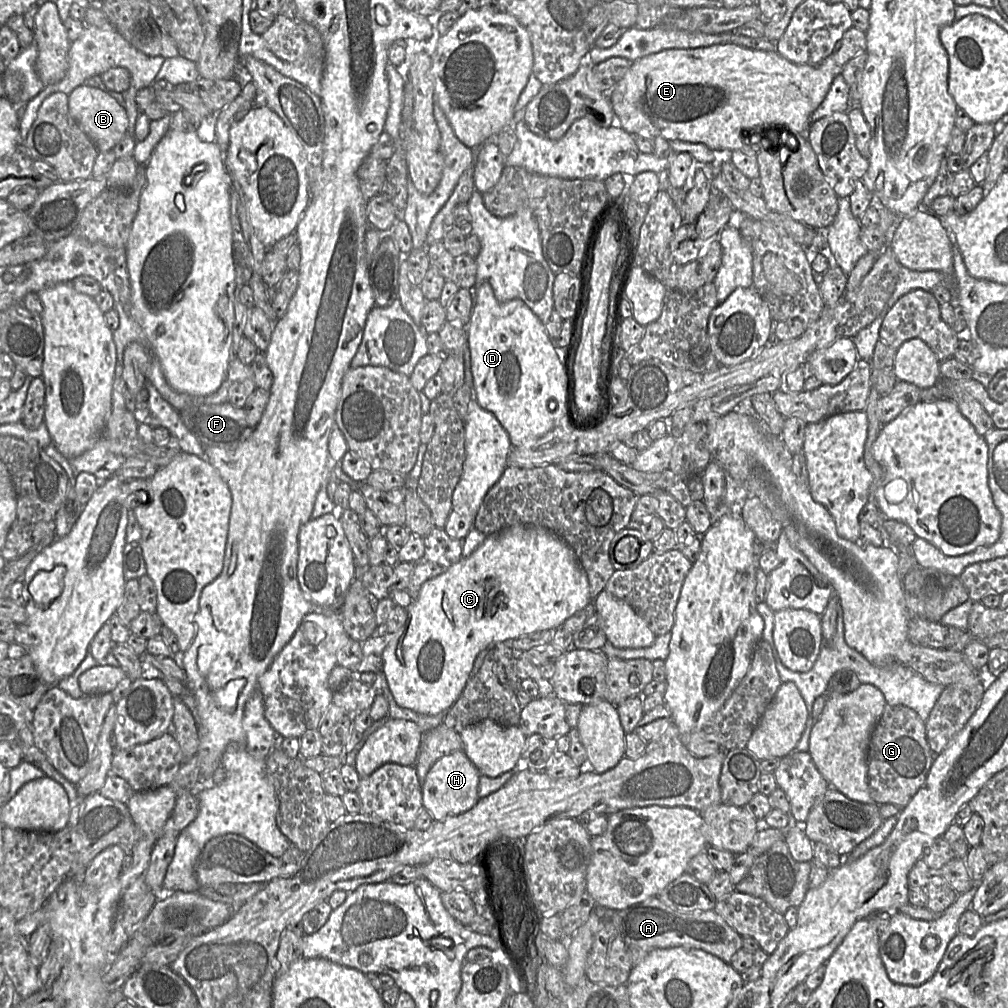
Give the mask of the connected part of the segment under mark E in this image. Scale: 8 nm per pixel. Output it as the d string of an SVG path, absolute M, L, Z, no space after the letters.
M736 44L667 49L634 61L608 97L619 127L631 135L703 143L719 156L742 148L751 148L757 153L770 147L764 141L768 135L789 131L806 136L811 114L825 99L840 72L833 53L818 65L805 65L795 64L776 51L755 50Z

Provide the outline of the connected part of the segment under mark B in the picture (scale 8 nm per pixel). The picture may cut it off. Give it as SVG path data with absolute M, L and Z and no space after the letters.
M80 85L69 94L69 112L84 132L94 142L99 152L112 150L128 129L128 117L124 106L99 88Z

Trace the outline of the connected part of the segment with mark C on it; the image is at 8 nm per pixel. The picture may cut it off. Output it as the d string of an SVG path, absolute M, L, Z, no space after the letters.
M516 525L495 534L486 536L482 544L468 557L462 557L445 572L426 581L420 590L418 598L407 609L407 620L402 628L389 637L389 644L383 654L383 669L389 689L396 701L402 707L423 715L438 715L447 713L464 690L478 653L485 648L492 648L499 642L517 639L534 632L557 629L564 621L591 602L588 578L575 557L572 549L556 534L539 526Z

